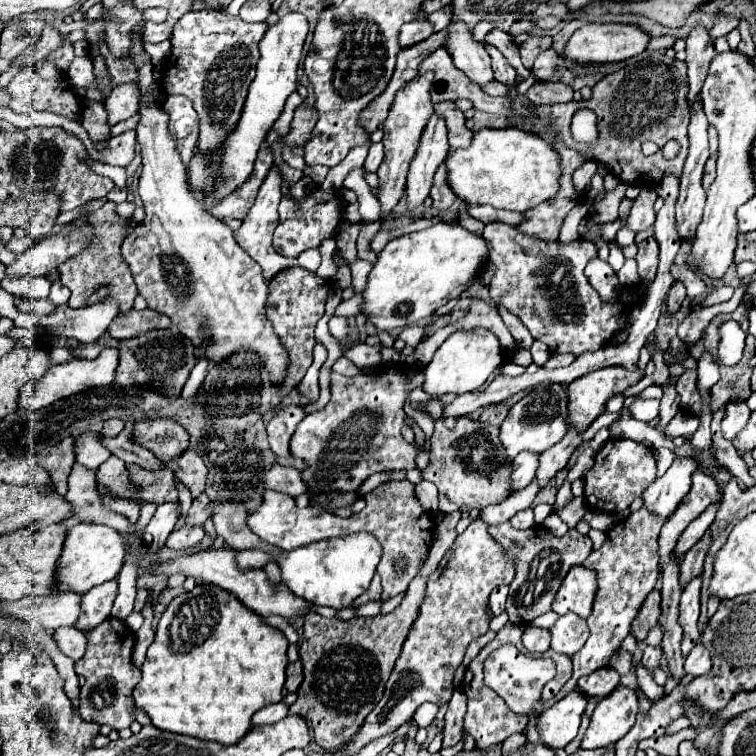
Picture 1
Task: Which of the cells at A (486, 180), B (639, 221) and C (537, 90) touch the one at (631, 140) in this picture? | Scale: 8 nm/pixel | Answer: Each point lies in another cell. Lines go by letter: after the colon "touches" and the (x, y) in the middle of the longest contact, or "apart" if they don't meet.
A: touches (535, 132)
B: touches (648, 187)
C: touches (552, 103)

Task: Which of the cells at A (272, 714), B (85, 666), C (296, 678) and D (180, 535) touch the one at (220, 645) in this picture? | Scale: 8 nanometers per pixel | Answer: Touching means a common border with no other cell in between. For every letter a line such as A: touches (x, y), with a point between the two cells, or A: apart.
A: touches (259, 709)
B: touches (134, 688)
C: touches (285, 675)
D: apart

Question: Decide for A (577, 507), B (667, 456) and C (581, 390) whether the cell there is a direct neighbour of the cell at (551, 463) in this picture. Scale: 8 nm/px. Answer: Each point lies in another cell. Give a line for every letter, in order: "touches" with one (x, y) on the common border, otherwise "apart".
A: apart
B: apart
C: touches (576, 430)

